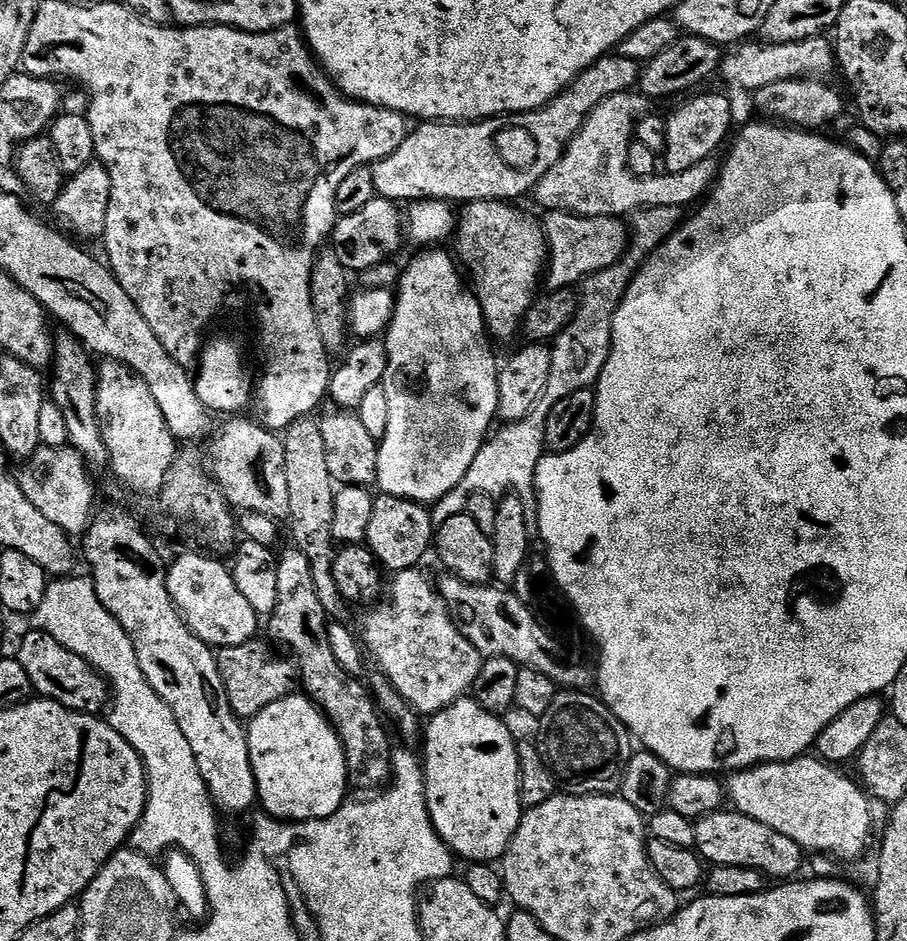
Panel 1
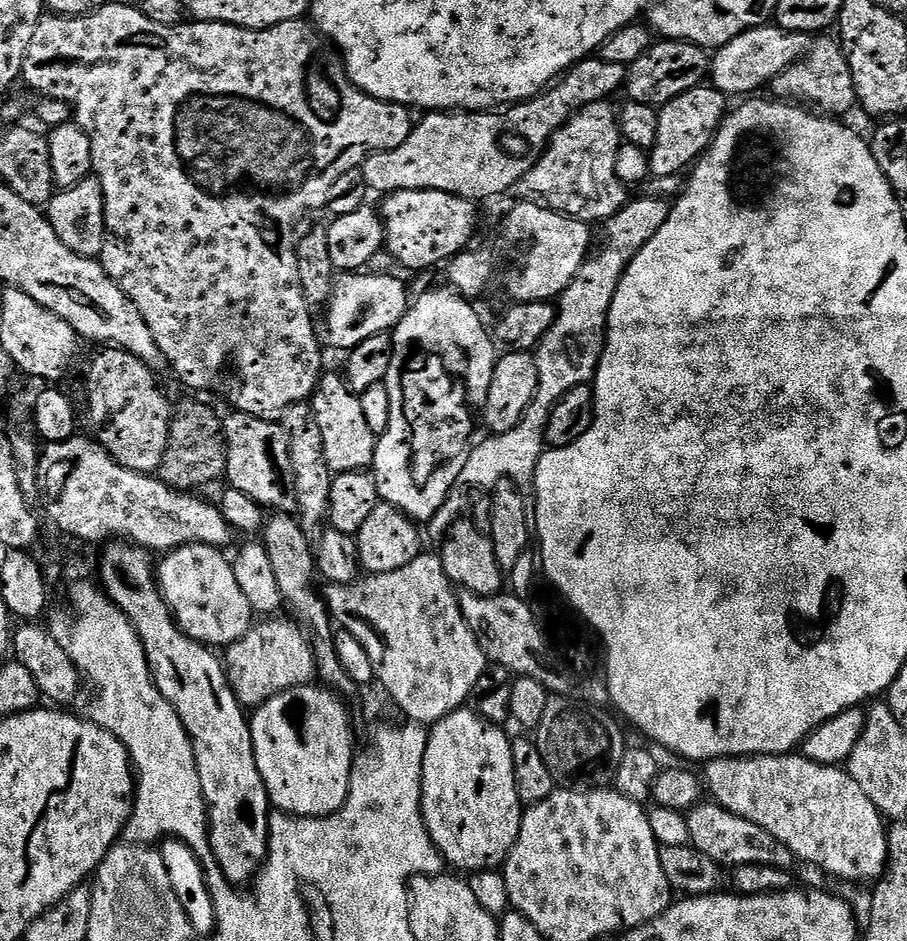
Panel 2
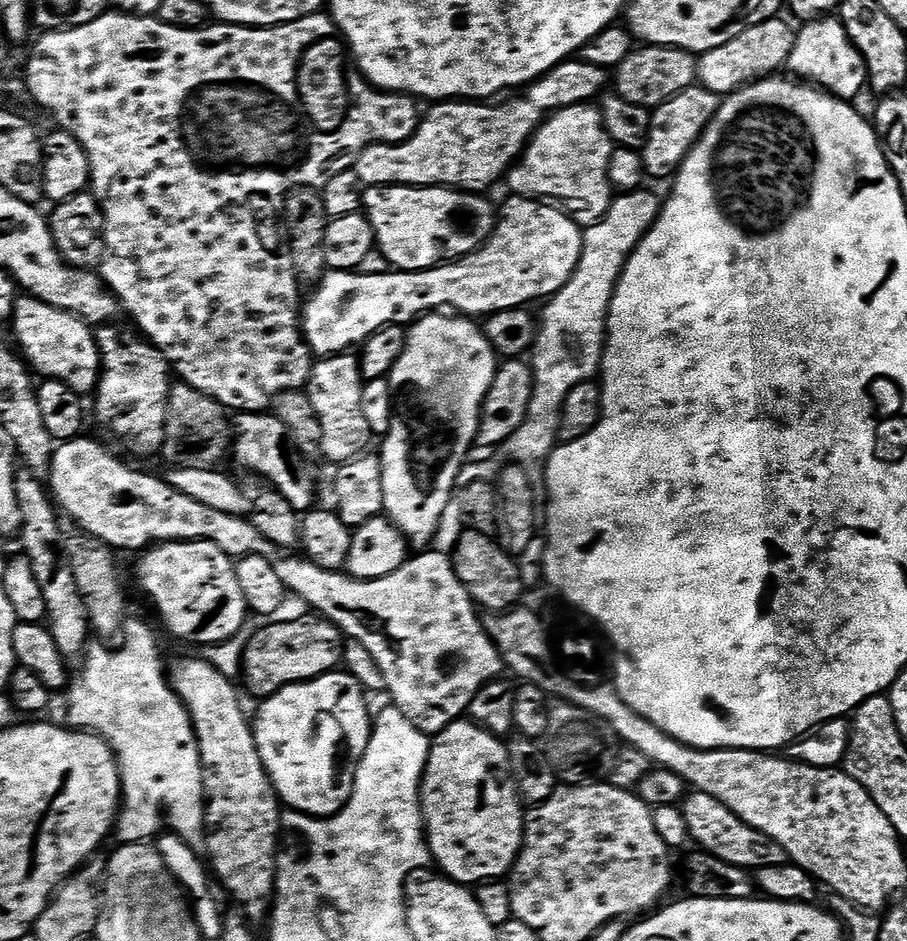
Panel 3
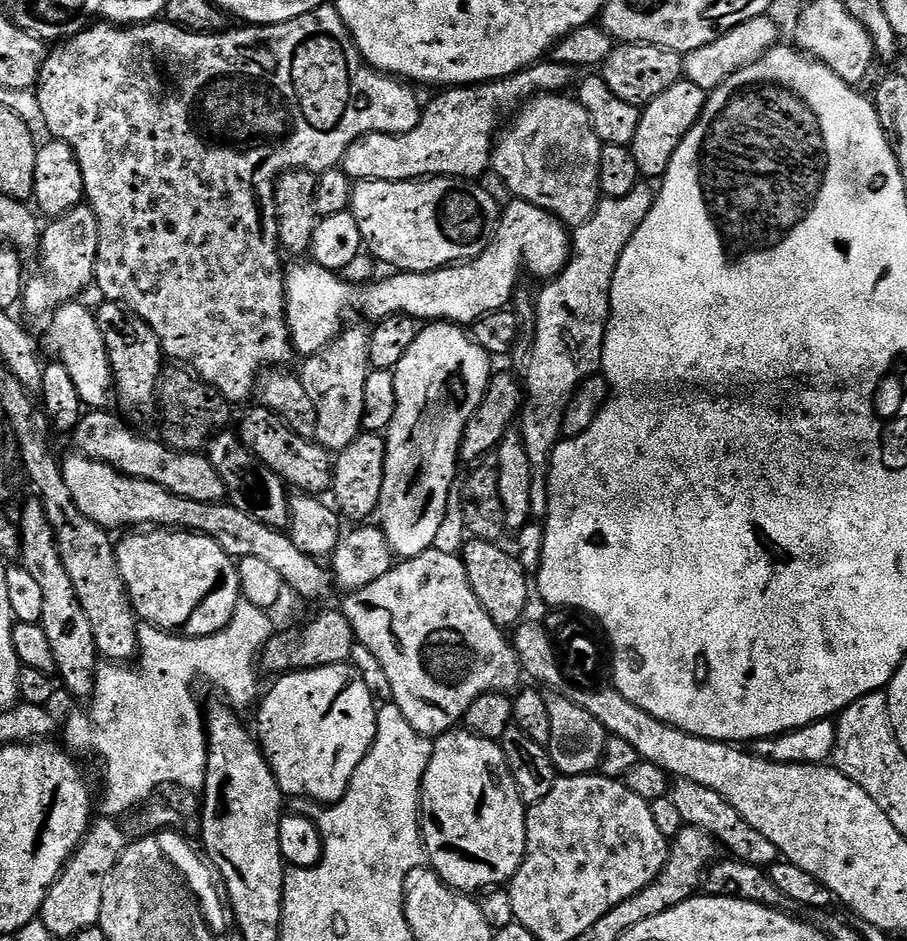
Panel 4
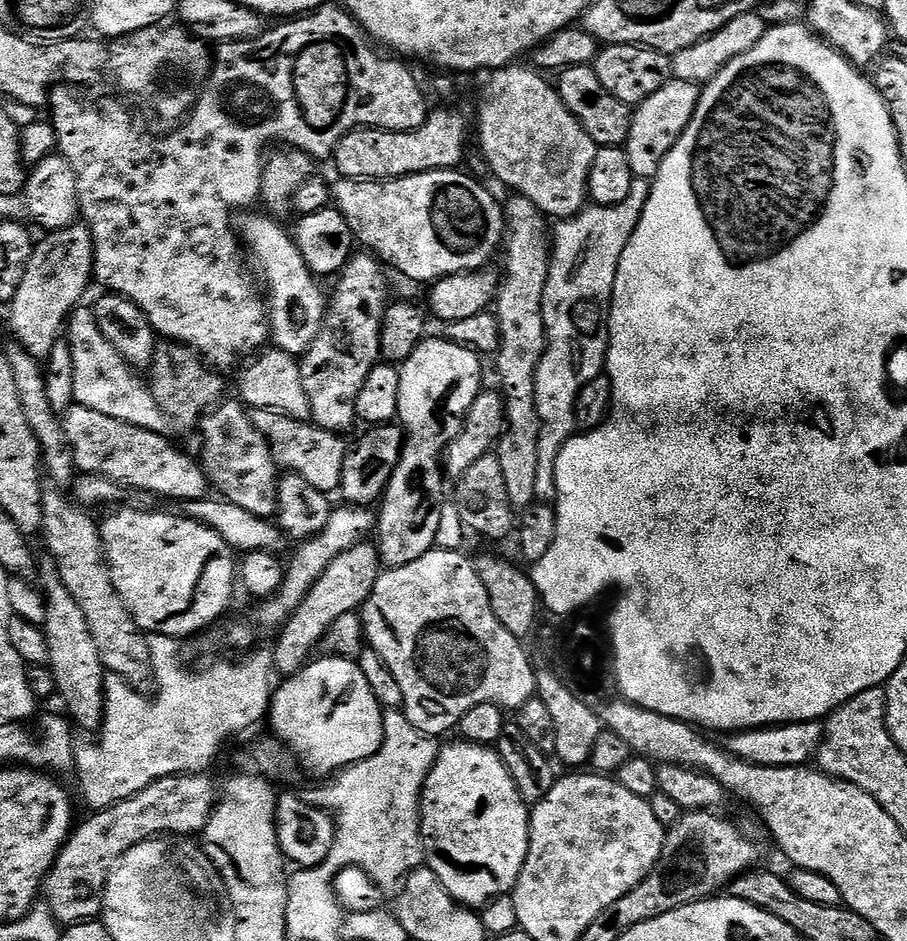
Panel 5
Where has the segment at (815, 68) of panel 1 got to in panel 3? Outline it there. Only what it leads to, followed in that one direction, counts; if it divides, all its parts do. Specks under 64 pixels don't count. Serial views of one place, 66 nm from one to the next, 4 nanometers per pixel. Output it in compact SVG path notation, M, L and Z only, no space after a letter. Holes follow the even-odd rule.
M784 18L743 28L734 38L730 38L730 42L726 42L726 46L718 46L718 50L710 50L699 57L696 66L699 87L723 98L746 84L779 73L787 65L788 55L795 41L796 32Z

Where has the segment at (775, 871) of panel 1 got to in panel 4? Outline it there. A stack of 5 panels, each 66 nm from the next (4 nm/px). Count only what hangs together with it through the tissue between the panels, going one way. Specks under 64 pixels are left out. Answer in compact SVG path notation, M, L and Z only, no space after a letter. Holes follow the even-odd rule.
M676 780L671 785L670 798L674 802L674 807L682 813L687 827L697 828L710 834L721 849L729 848L732 851L729 853L735 859L744 861L746 864L753 864L763 870L777 863L778 853L774 842L758 834L758 830L754 830L754 826L750 826L750 822L743 820L738 810L734 810L734 806L730 806L726 798L722 798L722 794L714 794L714 790L706 790L706 786L698 786L698 782Z

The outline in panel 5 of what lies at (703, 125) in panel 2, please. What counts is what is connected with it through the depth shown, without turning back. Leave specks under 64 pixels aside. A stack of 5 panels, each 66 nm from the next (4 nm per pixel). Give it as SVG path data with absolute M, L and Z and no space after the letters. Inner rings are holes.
M672 79L662 86L662 90L654 90L650 98L635 105L632 114L632 125L628 135L626 151L630 158L630 170L633 177L651 181L658 174L666 154L674 150L678 138L690 126L690 118L694 118L694 110L700 101L701 85L689 80Z

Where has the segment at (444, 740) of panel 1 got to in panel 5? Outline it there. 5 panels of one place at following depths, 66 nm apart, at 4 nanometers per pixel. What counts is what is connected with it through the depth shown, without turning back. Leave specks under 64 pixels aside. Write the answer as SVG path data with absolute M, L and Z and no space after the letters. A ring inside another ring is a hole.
M459 742L460 744L448 744L439 749L436 754L436 761L426 778L424 788L420 791L420 838L424 842L424 859L426 867L442 882L442 886L454 897L457 902L464 907L473 910L479 910L485 904L489 904L494 898L507 896L511 893L512 887L518 882L518 874L526 862L528 853L528 821L530 819L529 805L518 794L518 786L514 786L514 778L506 770L502 762L499 751L495 747L485 746L483 744L470 744Z

